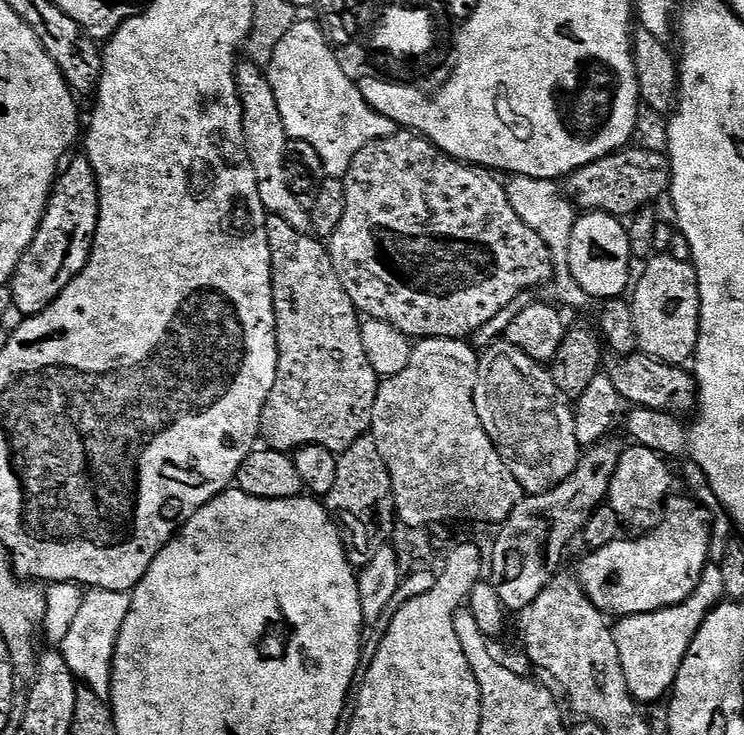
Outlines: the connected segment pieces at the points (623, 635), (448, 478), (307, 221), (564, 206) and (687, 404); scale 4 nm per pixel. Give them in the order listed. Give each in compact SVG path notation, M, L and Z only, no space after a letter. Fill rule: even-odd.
M709 562L694 594L690 594L690 598L686 598L681 604L646 614L622 616L615 621L614 635L618 658L622 662L622 674L626 674L626 686L637 705L645 706L644 704L652 704L660 699L663 701L671 693L692 639L698 634L708 613L724 599L720 564Z
M443 338L421 339L413 347L412 357L406 366L406 370L402 370L402 374L393 376L387 381L386 391L382 396L383 403L379 405L378 410L372 413L370 434L378 442L378 450L388 467L389 478L392 480L391 494L393 502L396 504L395 515L398 517L399 523L406 526L428 530L432 528L431 524L444 524L447 520L484 520L487 516L500 516L499 518L504 518L512 511L513 503L521 499L522 489L519 482L514 478L514 474L510 474L510 470L502 462L494 442L490 442L490 438L478 418L478 410L474 406L474 386L478 382L480 357L477 349L471 343L468 345L468 343L469 341L464 338L458 340L446 340Z
M242 60L236 67L236 89L239 92L239 102L243 108L243 126L241 128L242 146L247 151L247 158L254 170L255 181L258 185L258 196L262 200L265 211L269 215L282 218L299 232L311 229L311 213L302 206L301 197L290 190L286 170L286 152L290 137L285 130L285 123L278 111L277 99L274 98L273 88L270 86L263 69L249 60Z
M515 176L511 177L509 181L507 181L506 190L515 213L522 218L524 224L530 226L546 242L548 253L551 256L553 272L550 284L551 287L554 286L558 300L556 302L564 308L567 308L566 306L570 308L586 307L592 299L578 286L578 282L570 274L569 244L577 217L572 202L564 196L557 181L534 179L529 176Z
M633 354L607 361L606 373L621 401L632 403L636 408L646 408L652 414L691 413L698 404L698 385L696 377L687 367L665 364L652 356ZM678 412L678 413L676 413Z

